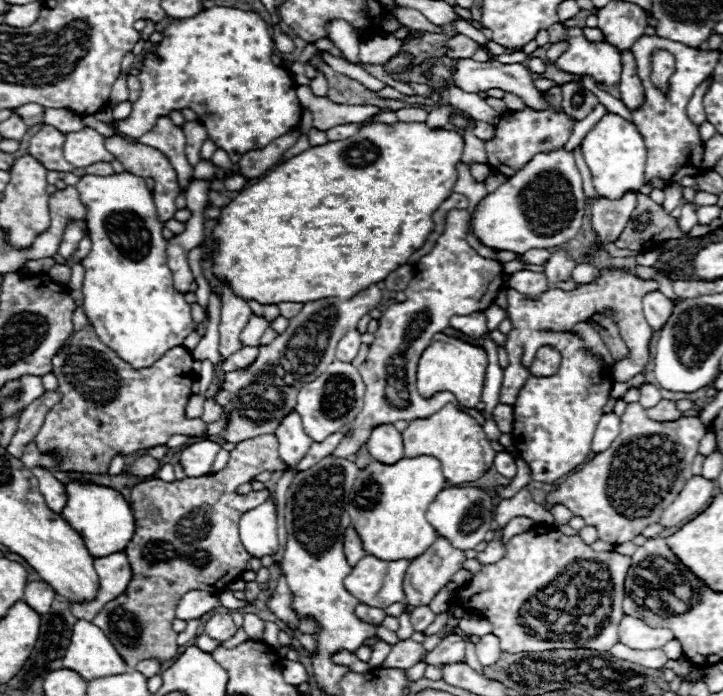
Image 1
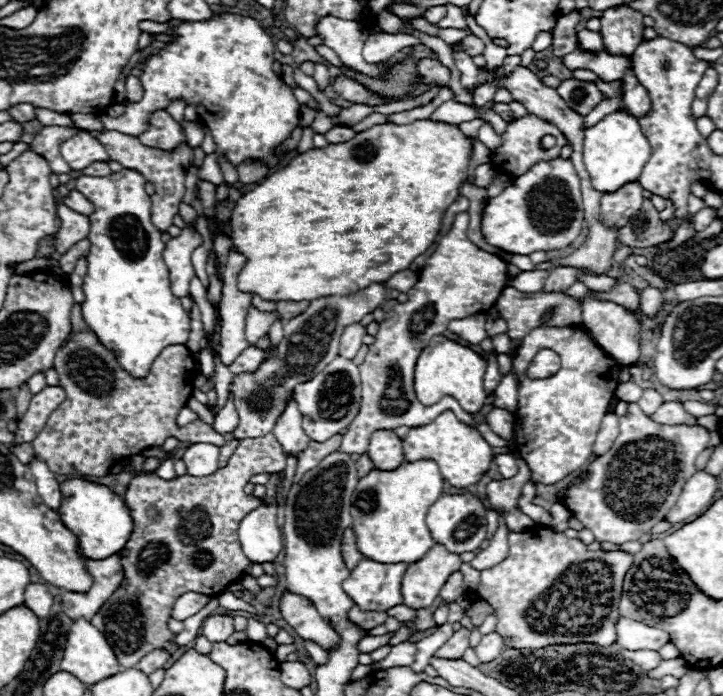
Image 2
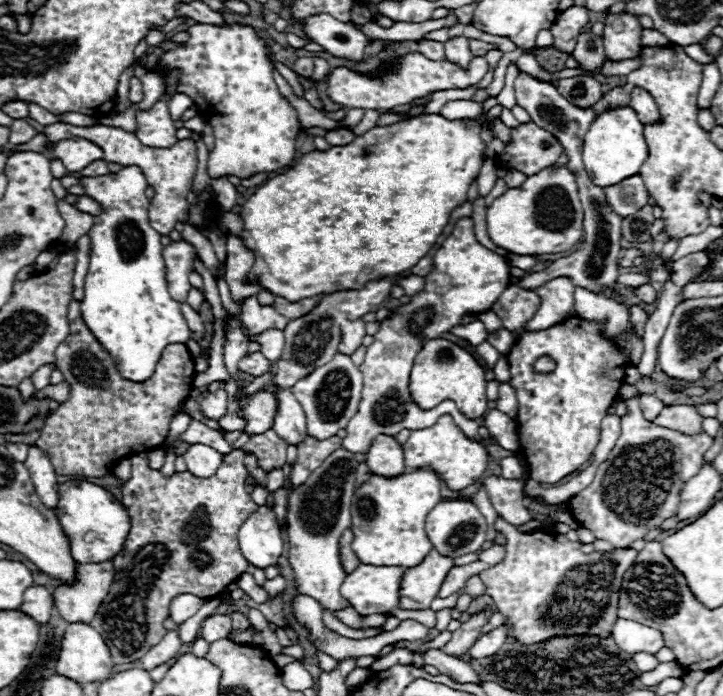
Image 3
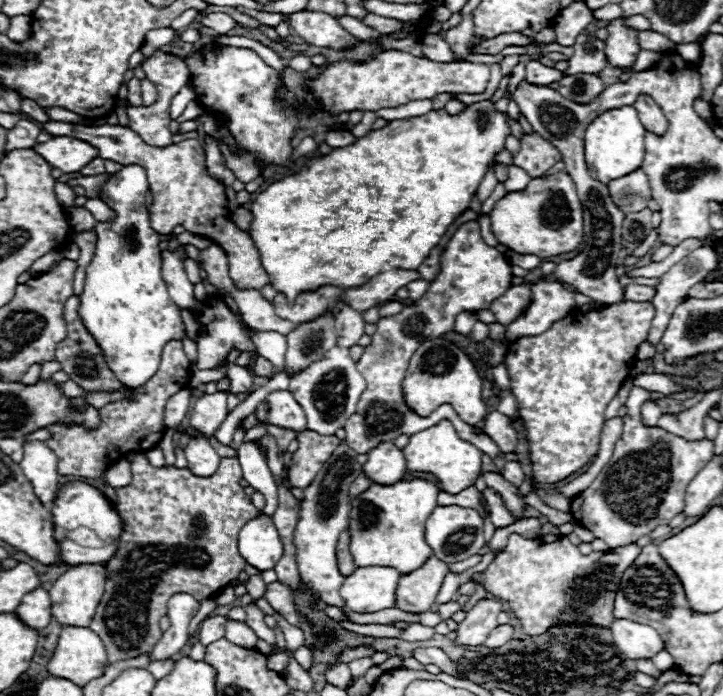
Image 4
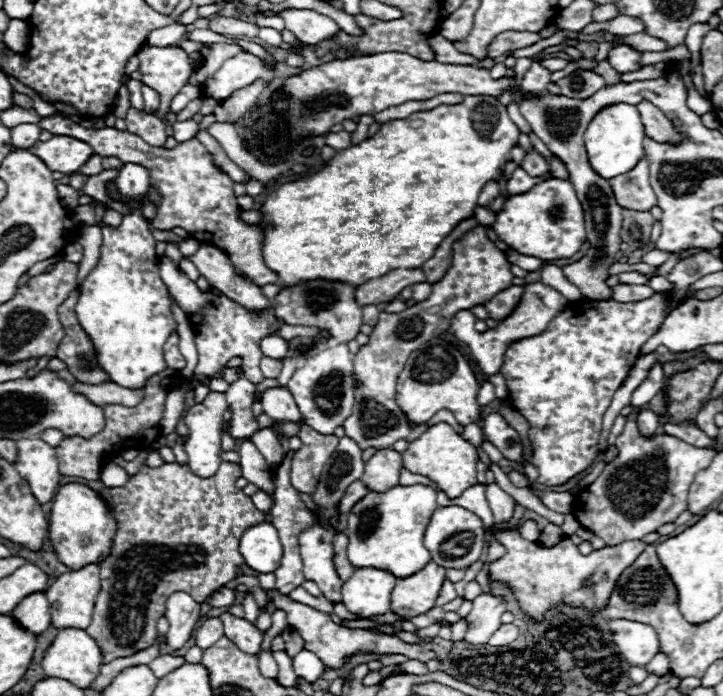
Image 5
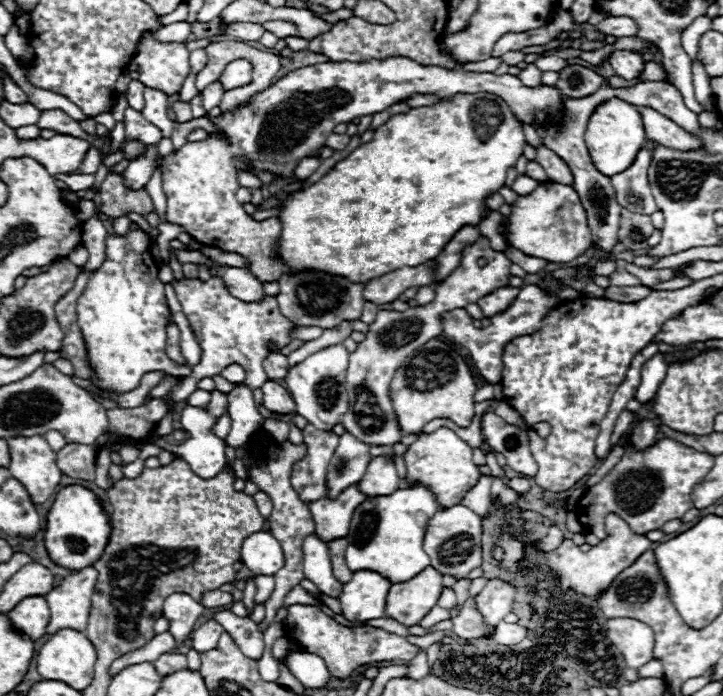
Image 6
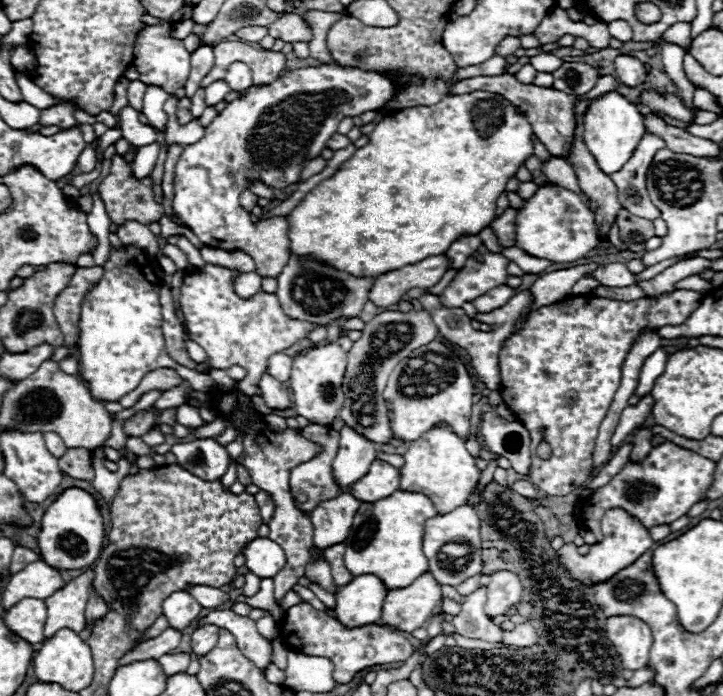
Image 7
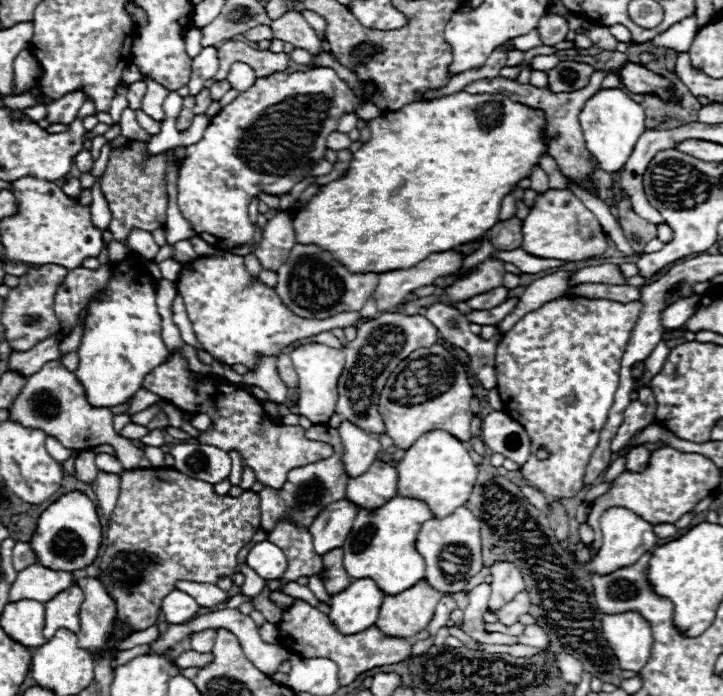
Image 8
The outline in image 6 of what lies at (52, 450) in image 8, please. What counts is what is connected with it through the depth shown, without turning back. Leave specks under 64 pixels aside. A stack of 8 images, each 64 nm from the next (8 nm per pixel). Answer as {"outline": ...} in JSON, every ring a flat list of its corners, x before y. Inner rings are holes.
{"outline":[[50,430,47,433,43,435,45,440,48,442,49,446,54,450,55,452,58,452,60,449,62,449,66,441,62,434,56,430]]}

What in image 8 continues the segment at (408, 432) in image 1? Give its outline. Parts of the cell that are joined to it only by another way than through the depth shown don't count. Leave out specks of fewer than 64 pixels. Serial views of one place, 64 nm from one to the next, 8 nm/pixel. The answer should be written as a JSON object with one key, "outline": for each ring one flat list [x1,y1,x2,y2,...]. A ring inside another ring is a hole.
{"outline":[[432,430,422,434,410,446,396,466,398,470,398,494,424,500,436,518,452,514,458,506,464,506,478,478,478,466,470,458,464,442,458,442,452,434,442,430]]}

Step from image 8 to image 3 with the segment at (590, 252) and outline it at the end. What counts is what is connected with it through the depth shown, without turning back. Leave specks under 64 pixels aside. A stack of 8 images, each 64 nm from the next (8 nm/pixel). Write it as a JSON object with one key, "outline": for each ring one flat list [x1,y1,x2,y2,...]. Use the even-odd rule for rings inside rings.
{"outline":[[548,166,548,170,542,170,538,174,528,176,522,186,518,188,508,188,502,196,498,196,486,210,486,230,490,240,514,254,554,254,554,252,564,252,570,250,582,236,582,204,578,196,578,186,574,174,566,166]]}

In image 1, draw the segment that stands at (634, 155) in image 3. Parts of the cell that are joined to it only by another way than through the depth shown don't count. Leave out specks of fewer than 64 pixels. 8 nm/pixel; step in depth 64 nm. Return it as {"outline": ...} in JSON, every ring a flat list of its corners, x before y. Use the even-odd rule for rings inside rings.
{"outline":[[606,114,582,140,580,144,582,156,586,166,590,168,592,182,594,182,594,192,600,198,610,198,618,200,626,192,634,190,640,192,644,186,644,168,646,168,646,146,644,138,638,132,638,128,624,120,618,114]]}

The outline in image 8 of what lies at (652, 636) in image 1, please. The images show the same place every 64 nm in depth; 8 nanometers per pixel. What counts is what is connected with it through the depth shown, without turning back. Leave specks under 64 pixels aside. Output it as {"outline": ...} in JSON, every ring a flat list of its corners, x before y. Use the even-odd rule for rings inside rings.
{"outline":[[638,612,604,614,602,636,614,650,622,670,640,672,646,666,654,638,650,624]]}

